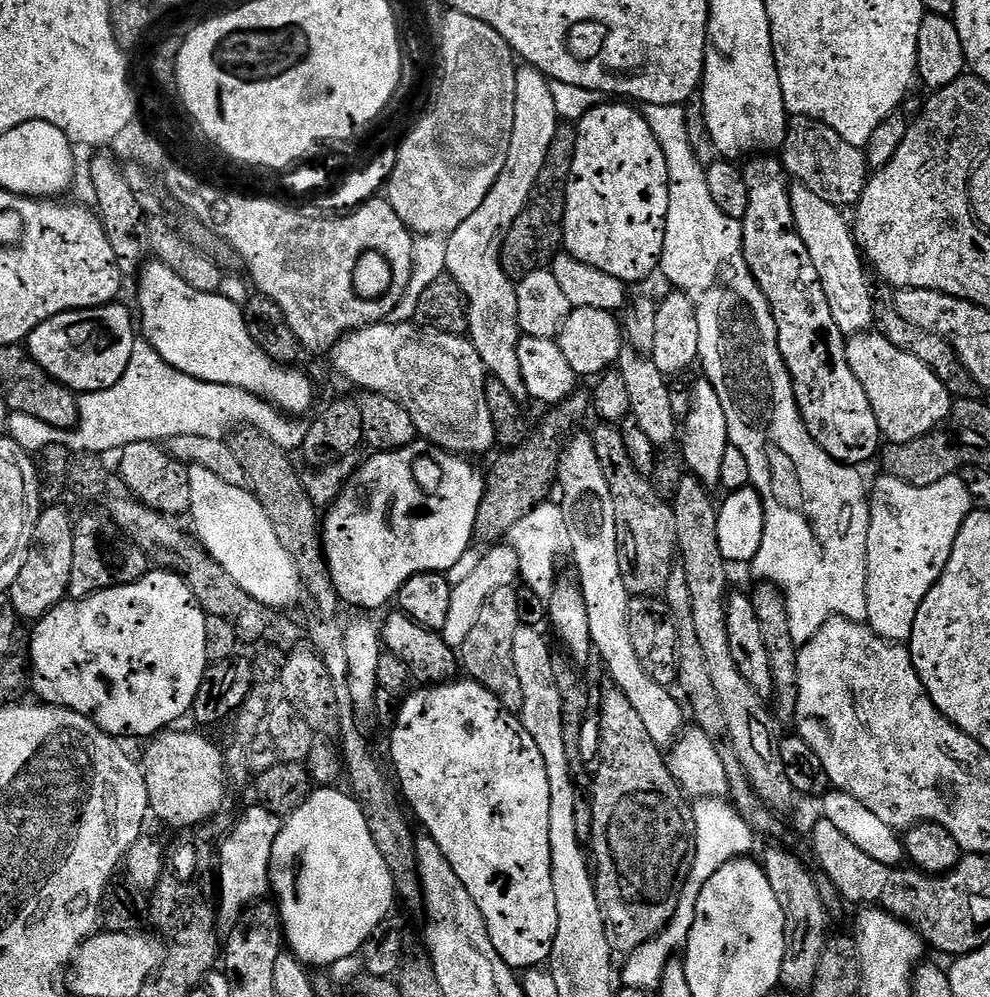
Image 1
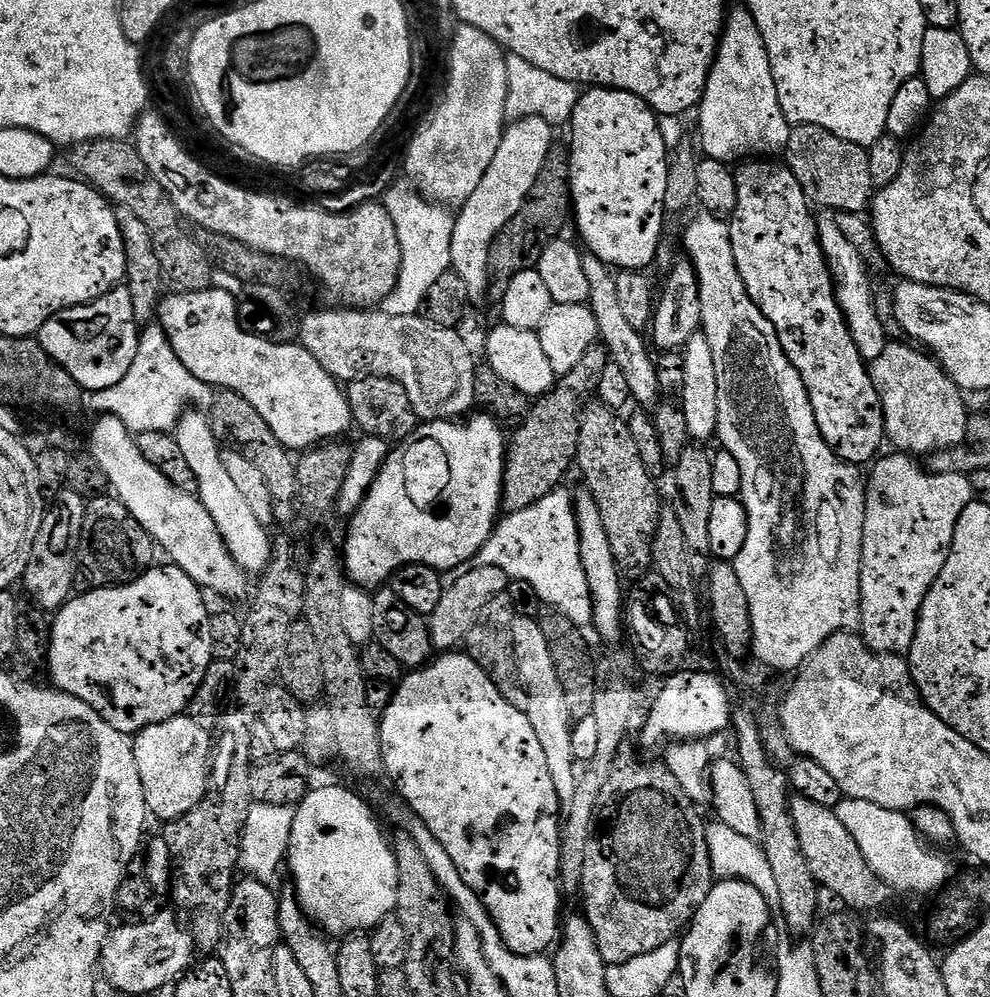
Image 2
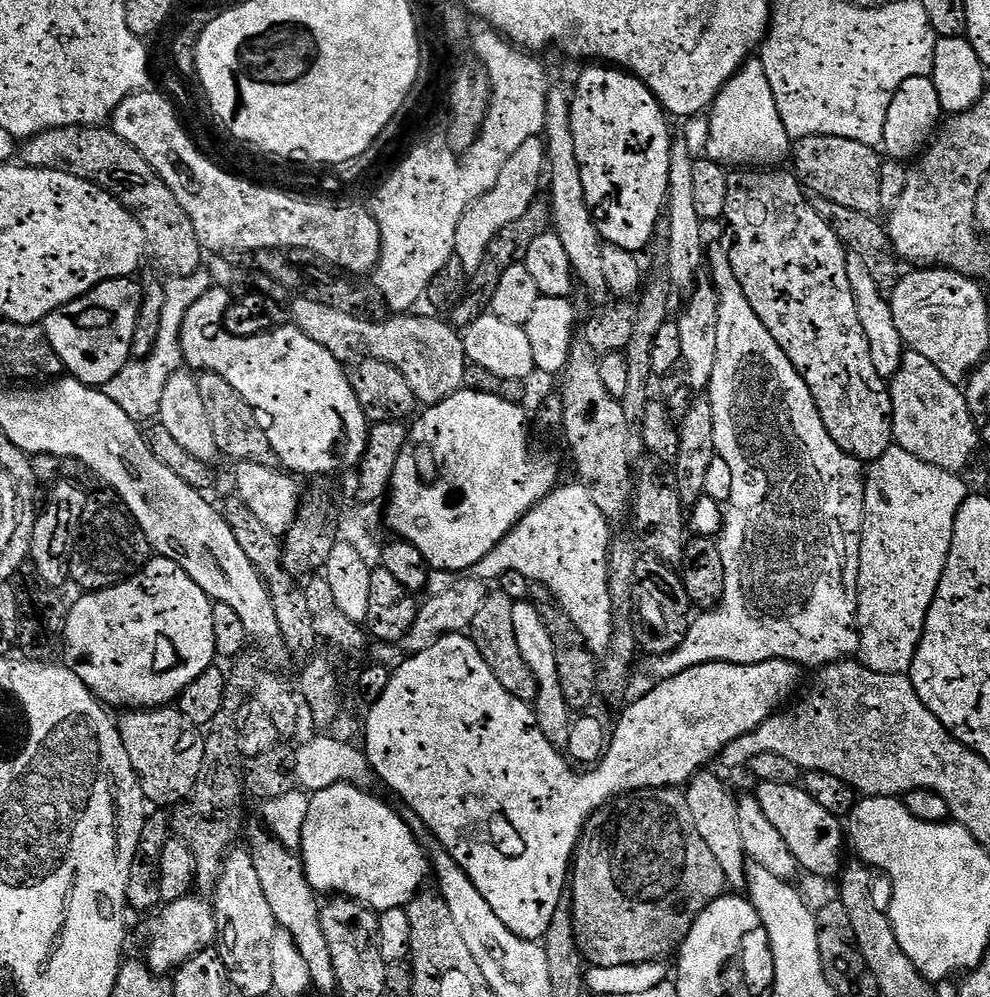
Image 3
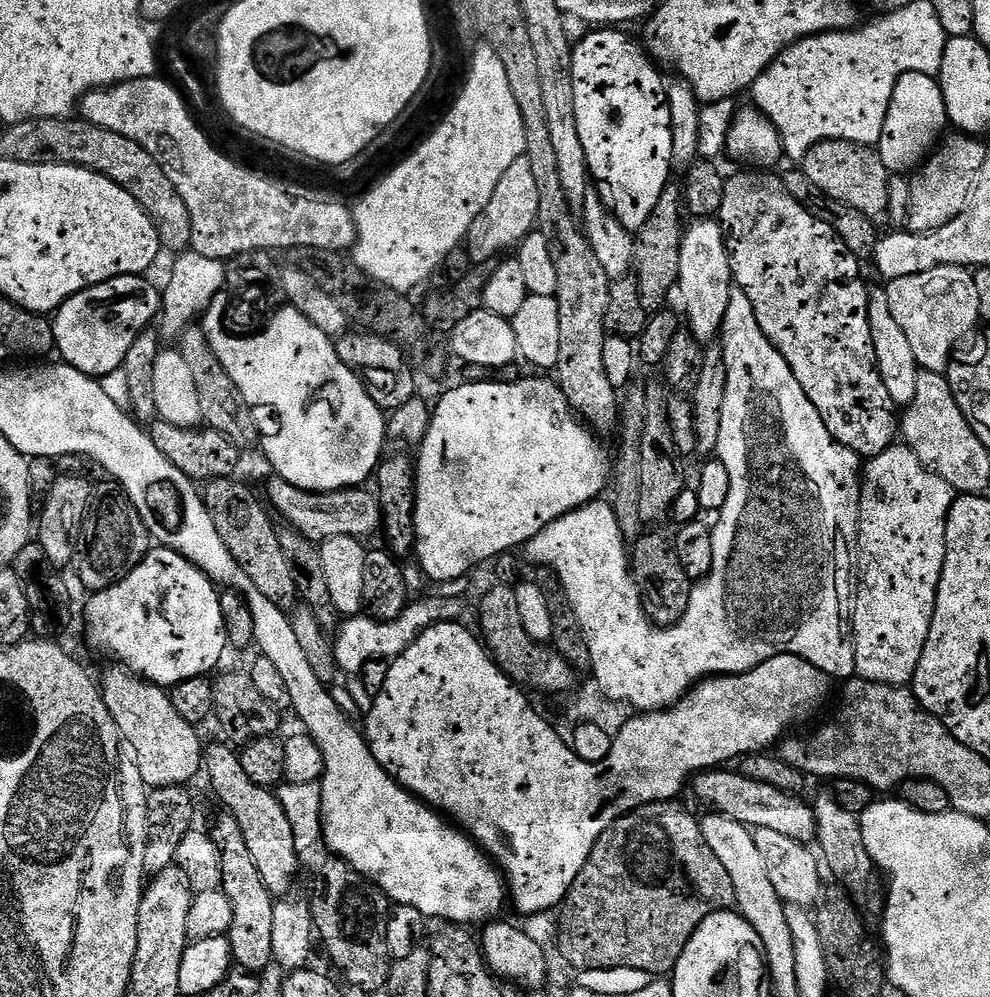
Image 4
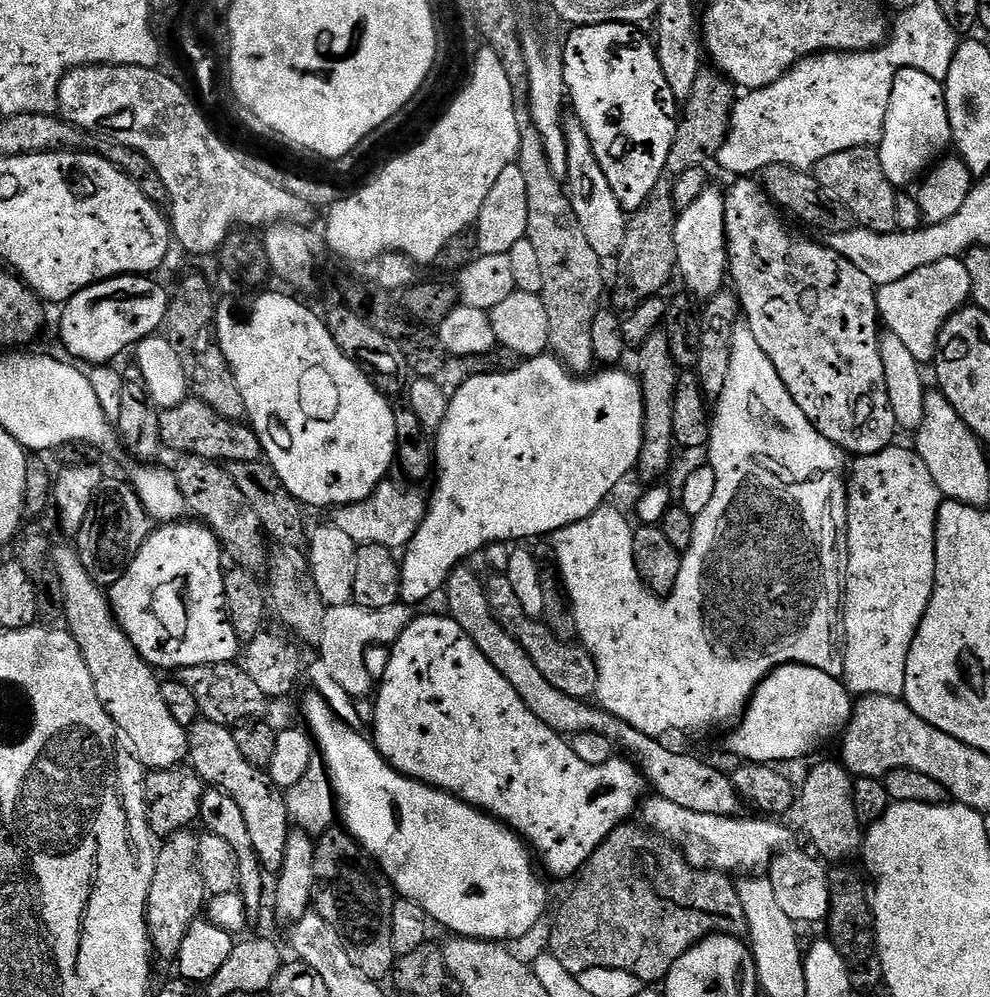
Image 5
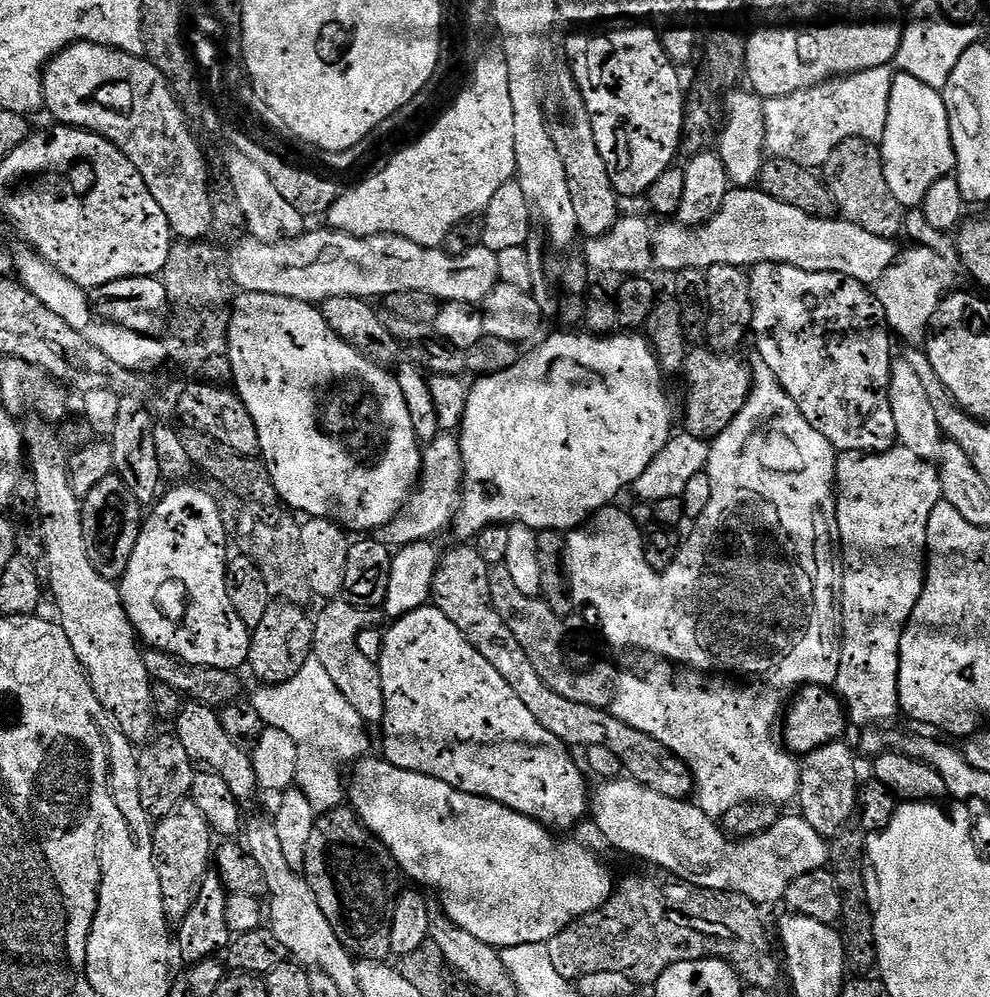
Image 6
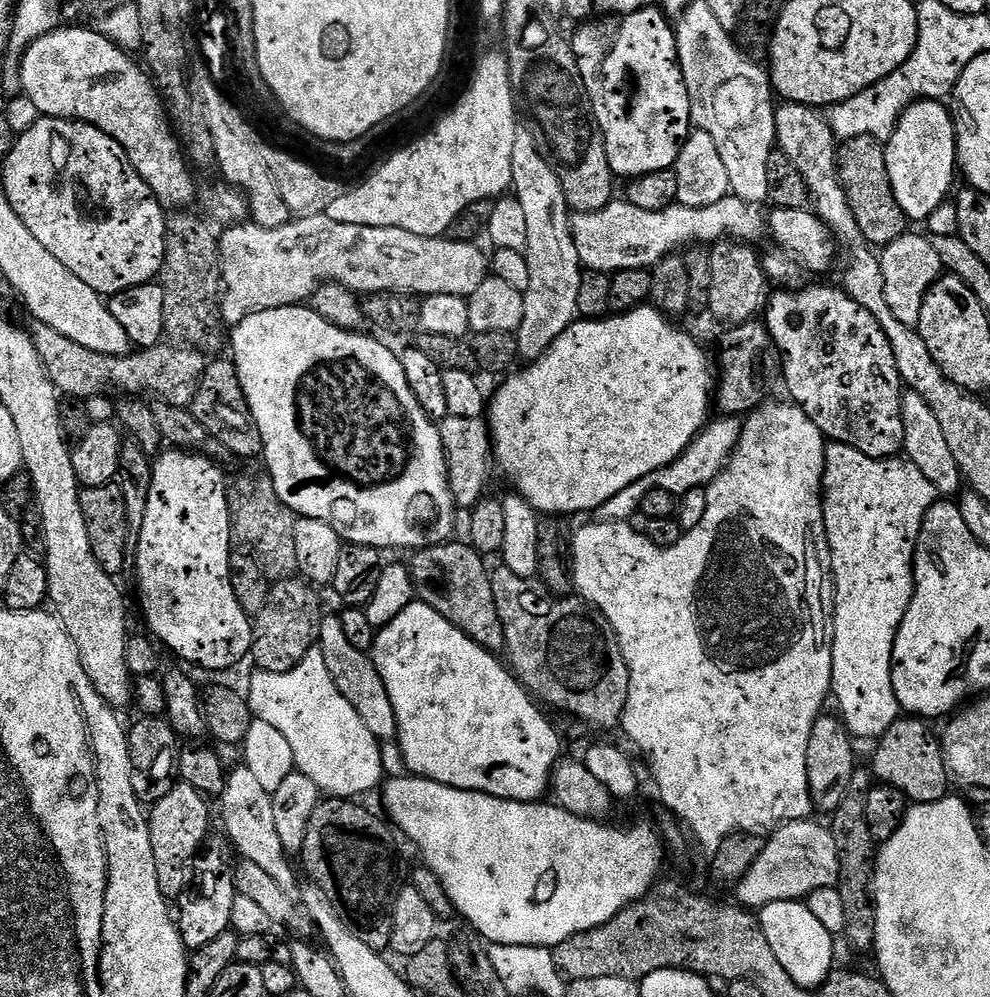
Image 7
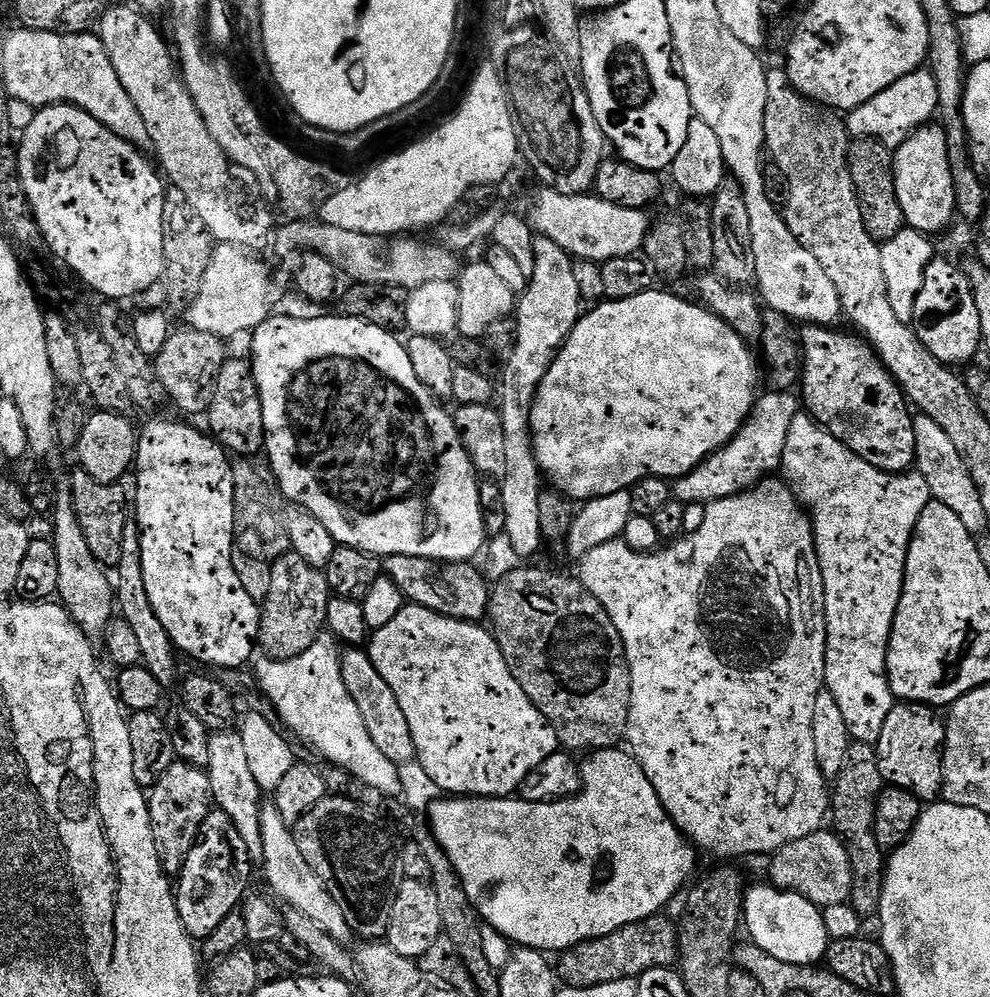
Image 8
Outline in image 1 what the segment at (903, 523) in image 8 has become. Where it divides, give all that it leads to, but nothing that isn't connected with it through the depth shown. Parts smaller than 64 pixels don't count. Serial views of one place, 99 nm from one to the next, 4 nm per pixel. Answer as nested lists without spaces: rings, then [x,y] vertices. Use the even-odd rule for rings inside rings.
[[[880,474],[876,485],[871,485],[868,505],[866,623],[882,638],[907,642],[912,638],[918,606],[930,594],[942,570],[946,570],[958,530],[962,530],[962,522],[974,505],[959,475],[942,478],[934,486],[910,486],[887,474]]]

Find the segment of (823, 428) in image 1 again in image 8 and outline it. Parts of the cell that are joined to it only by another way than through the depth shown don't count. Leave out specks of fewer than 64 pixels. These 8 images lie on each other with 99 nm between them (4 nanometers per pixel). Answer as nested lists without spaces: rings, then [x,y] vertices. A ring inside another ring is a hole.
[[[809,324],[799,329],[800,351],[802,353],[802,389],[804,388],[804,400],[802,396],[802,404],[806,407],[807,415],[811,416],[820,427],[824,428],[830,434],[834,434],[834,438],[838,438],[838,442],[842,442],[850,450],[854,450],[858,454],[858,458],[862,458],[866,462],[870,462],[870,466],[874,466],[883,472],[906,472],[909,471],[916,463],[916,447],[914,446],[914,419],[913,413],[908,413],[910,409],[909,401],[906,399],[904,392],[897,384],[896,380],[888,373],[888,369],[880,362],[879,356],[868,347],[867,343],[859,335],[851,334],[847,336],[844,332],[835,332],[837,329],[832,326],[822,324]]]

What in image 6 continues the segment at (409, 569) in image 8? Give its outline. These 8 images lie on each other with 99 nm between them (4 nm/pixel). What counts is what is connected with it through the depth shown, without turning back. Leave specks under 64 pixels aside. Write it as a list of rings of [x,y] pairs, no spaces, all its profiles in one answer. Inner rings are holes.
[[[456,546],[446,551],[440,557],[440,565],[436,567],[434,582],[432,583],[431,603],[506,678],[506,683],[512,687],[518,699],[538,718],[538,722],[554,738],[569,749],[587,750],[590,746],[606,746],[618,758],[621,769],[631,779],[636,780],[642,786],[650,786],[657,794],[663,794],[665,798],[675,800],[688,800],[693,795],[692,772],[683,764],[674,753],[658,738],[650,738],[650,734],[642,734],[642,730],[634,730],[634,726],[626,726],[622,718],[618,718],[611,710],[595,708],[594,706],[582,706],[582,702],[570,702],[570,698],[562,698],[562,694],[554,694],[546,682],[542,682],[538,670],[534,670],[534,662],[526,658],[526,650],[522,650],[522,642],[514,638],[514,630],[502,622],[502,614],[494,610],[494,602],[490,598],[490,574],[489,564],[482,562],[478,550],[474,546]]]

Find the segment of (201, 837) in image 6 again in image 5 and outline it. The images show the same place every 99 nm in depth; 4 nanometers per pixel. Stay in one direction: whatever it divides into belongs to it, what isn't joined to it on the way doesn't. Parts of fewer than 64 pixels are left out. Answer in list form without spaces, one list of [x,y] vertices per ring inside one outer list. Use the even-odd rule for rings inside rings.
[[[192,830],[176,832],[159,845],[156,854],[156,873],[148,895],[148,936],[152,940],[152,950],[157,957],[175,958],[178,950],[182,950],[182,941],[186,939],[186,930],[190,930],[192,923],[206,908],[206,889],[198,862],[198,836],[197,833],[194,833],[195,831]]]

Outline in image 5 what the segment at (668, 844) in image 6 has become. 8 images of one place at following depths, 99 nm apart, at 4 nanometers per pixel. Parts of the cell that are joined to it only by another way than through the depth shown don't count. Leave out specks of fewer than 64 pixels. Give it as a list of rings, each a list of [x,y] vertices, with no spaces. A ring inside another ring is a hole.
[[[653,795],[651,799],[645,799],[642,804],[643,827],[655,832],[657,836],[663,836],[669,844],[676,845],[695,868],[725,874],[756,874],[767,869],[774,857],[791,845],[788,844],[792,840],[791,830],[783,828],[780,825],[783,823],[772,818],[744,820],[734,816],[694,814],[694,810],[674,806],[674,802],[666,802],[666,798],[661,796]]]

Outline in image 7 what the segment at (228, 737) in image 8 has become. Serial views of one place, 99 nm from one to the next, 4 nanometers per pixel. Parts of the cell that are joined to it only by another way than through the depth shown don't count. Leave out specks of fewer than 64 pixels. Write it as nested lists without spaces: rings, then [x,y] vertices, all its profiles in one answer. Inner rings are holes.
[[[243,764],[237,768],[227,775],[225,790],[220,795],[225,835],[243,859],[257,863],[262,870],[266,870],[266,874],[270,874],[270,878],[274,878],[274,882],[278,882],[278,886],[295,889],[296,876],[292,873],[288,853],[275,827],[272,795],[263,789],[249,768]]]

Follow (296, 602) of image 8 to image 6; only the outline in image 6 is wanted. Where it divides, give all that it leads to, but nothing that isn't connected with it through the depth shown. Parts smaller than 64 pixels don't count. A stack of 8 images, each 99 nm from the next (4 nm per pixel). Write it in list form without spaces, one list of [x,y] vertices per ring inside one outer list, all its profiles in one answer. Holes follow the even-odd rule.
[[[273,602],[266,610],[262,622],[258,622],[258,626],[251,629],[250,635],[252,645],[248,651],[247,667],[252,668],[254,675],[260,679],[261,685],[265,684],[281,684],[282,682],[290,682],[290,678],[294,678],[294,674],[298,674],[298,670],[302,670],[302,666],[306,666],[308,657],[313,655],[314,649],[314,630],[316,625],[311,615],[307,616],[305,609],[299,604],[286,604],[283,602]]]

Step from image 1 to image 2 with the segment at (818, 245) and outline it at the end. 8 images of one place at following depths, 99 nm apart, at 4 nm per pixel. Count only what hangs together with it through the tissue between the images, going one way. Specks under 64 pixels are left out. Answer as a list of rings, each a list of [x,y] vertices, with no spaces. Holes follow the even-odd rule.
[[[821,219],[818,224],[820,245],[824,251],[824,260],[828,264],[828,271],[832,273],[832,283],[836,285],[836,301],[844,311],[844,321],[848,324],[854,342],[866,362],[874,361],[878,354],[890,343],[889,333],[884,330],[884,323],[880,321],[880,311],[876,308],[876,294],[874,283],[868,277],[868,268],[864,265],[864,256],[859,247],[852,244],[838,230],[835,219]]]

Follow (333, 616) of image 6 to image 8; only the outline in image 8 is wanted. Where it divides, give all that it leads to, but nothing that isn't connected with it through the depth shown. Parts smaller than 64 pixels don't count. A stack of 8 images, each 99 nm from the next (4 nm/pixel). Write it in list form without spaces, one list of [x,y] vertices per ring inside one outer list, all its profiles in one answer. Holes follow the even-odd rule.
[[[352,646],[341,655],[340,669],[342,682],[346,682],[346,690],[350,690],[350,698],[354,698],[354,706],[358,706],[358,714],[362,714],[362,722],[366,722],[366,731],[374,738],[374,746],[390,758],[396,765],[405,764],[416,759],[414,734],[410,734],[410,722],[406,722],[406,714],[402,714],[402,706],[398,706],[398,698],[394,698],[394,690],[386,686],[382,674],[374,666],[367,651]]]

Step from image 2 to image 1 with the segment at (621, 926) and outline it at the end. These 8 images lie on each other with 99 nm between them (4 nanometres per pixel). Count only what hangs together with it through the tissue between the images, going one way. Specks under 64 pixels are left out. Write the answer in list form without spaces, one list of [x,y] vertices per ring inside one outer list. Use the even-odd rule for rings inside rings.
[[[608,682],[605,685],[600,692],[598,713],[600,755],[595,765],[596,781],[592,784],[590,797],[590,860],[594,865],[596,897],[606,926],[606,938],[617,953],[627,954],[653,939],[674,914],[676,899],[682,894],[682,886],[690,874],[696,849],[696,827],[692,804],[668,769],[668,761],[661,745],[650,738],[642,718],[638,718],[634,706],[630,706],[630,698],[626,698],[626,694],[622,694],[616,684]]]

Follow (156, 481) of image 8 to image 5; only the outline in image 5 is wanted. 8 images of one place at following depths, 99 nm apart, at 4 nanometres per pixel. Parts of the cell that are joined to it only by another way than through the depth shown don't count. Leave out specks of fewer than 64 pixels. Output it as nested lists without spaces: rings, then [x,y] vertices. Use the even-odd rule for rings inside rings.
[[[164,522],[157,530],[149,531],[142,550],[130,562],[126,574],[110,588],[110,603],[116,621],[120,624],[134,650],[147,664],[157,670],[179,670],[203,664],[231,664],[241,655],[242,641],[228,617],[224,597],[226,560],[220,540],[204,522]]]

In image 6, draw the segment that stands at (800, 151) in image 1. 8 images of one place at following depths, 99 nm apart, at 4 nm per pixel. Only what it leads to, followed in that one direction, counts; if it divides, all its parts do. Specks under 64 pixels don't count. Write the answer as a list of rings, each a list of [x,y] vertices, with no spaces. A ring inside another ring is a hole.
[[[850,138],[842,142],[824,163],[822,179],[830,194],[834,194],[834,202],[843,219],[854,222],[854,226],[862,226],[862,230],[870,234],[878,234],[878,238],[896,240],[903,233],[906,209],[894,194],[890,194],[882,154],[873,141]]]

